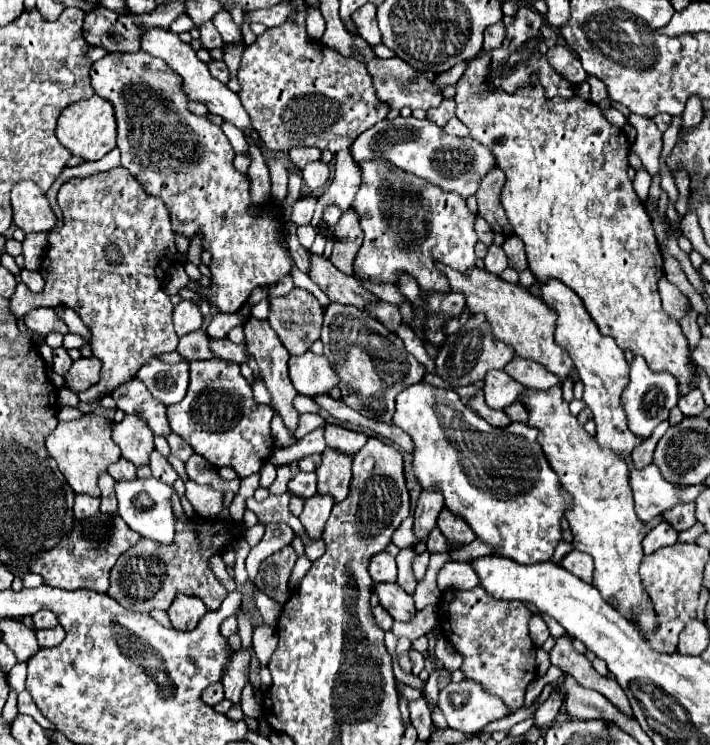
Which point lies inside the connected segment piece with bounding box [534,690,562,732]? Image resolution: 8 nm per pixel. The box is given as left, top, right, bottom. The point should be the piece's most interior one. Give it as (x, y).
(546, 715)

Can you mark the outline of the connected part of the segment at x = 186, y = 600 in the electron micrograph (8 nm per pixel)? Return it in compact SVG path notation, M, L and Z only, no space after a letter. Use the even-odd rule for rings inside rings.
M178 594L168 610L168 616L176 630L192 630L206 612L208 608L204 602L200 602L198 596Z

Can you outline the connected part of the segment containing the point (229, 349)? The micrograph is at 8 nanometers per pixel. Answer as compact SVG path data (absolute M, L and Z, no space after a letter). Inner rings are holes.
M210 338L210 350L212 350L214 356L224 358L224 360L238 362L238 364L246 362L246 354L244 354L244 350L242 350L240 346L236 346L234 342L230 342L228 338L220 338L220 340Z

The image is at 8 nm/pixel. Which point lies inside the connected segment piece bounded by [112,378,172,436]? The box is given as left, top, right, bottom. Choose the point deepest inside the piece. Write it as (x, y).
(134, 398)

